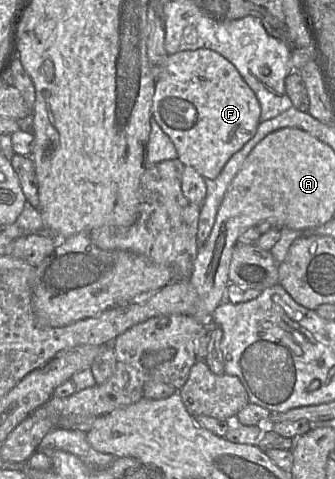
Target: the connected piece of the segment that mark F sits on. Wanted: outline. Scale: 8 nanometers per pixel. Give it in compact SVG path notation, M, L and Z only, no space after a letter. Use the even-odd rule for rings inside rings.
M199 48L169 55L165 68L156 80L152 117L174 143L178 159L193 167L203 178L215 179L228 160L256 133L261 107L253 90L236 67L217 52Z

